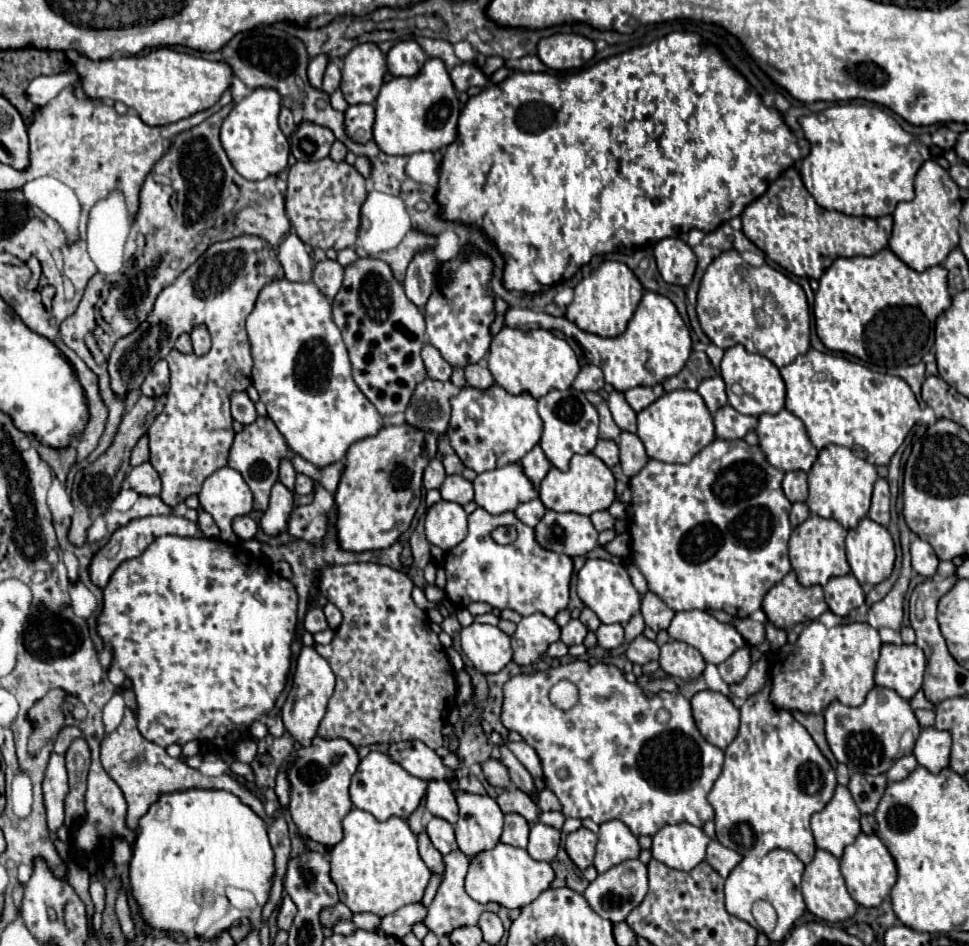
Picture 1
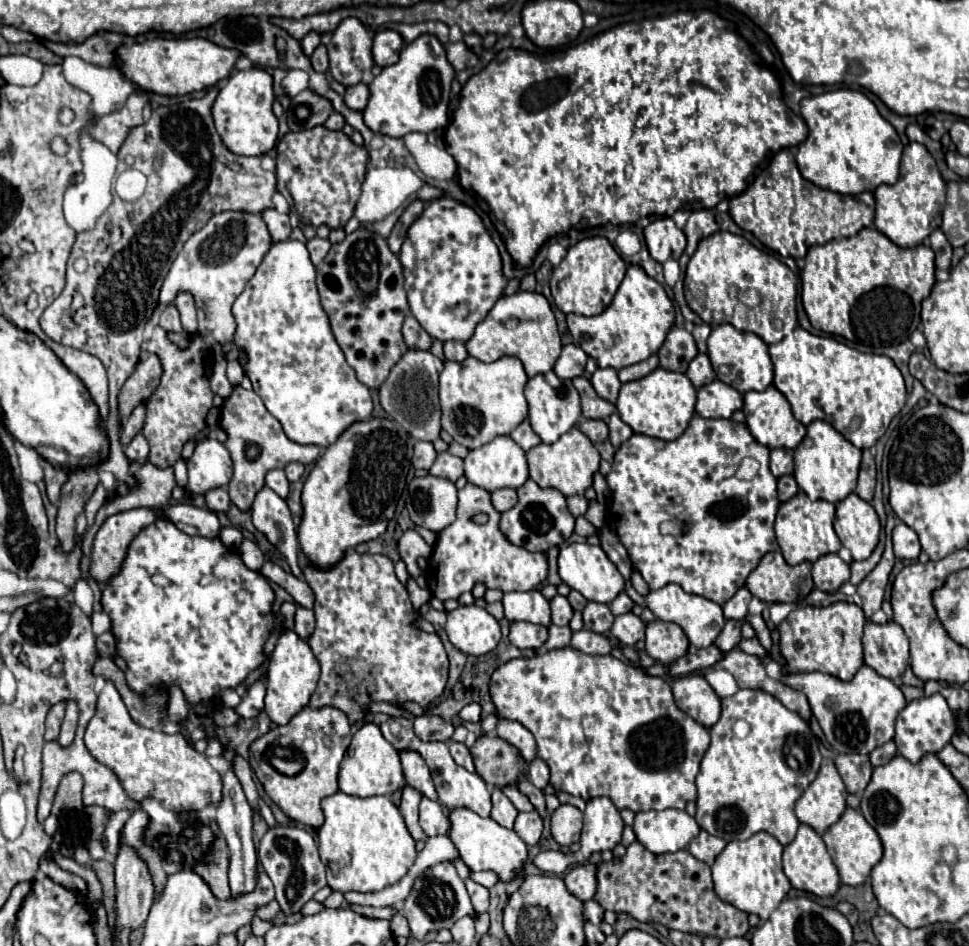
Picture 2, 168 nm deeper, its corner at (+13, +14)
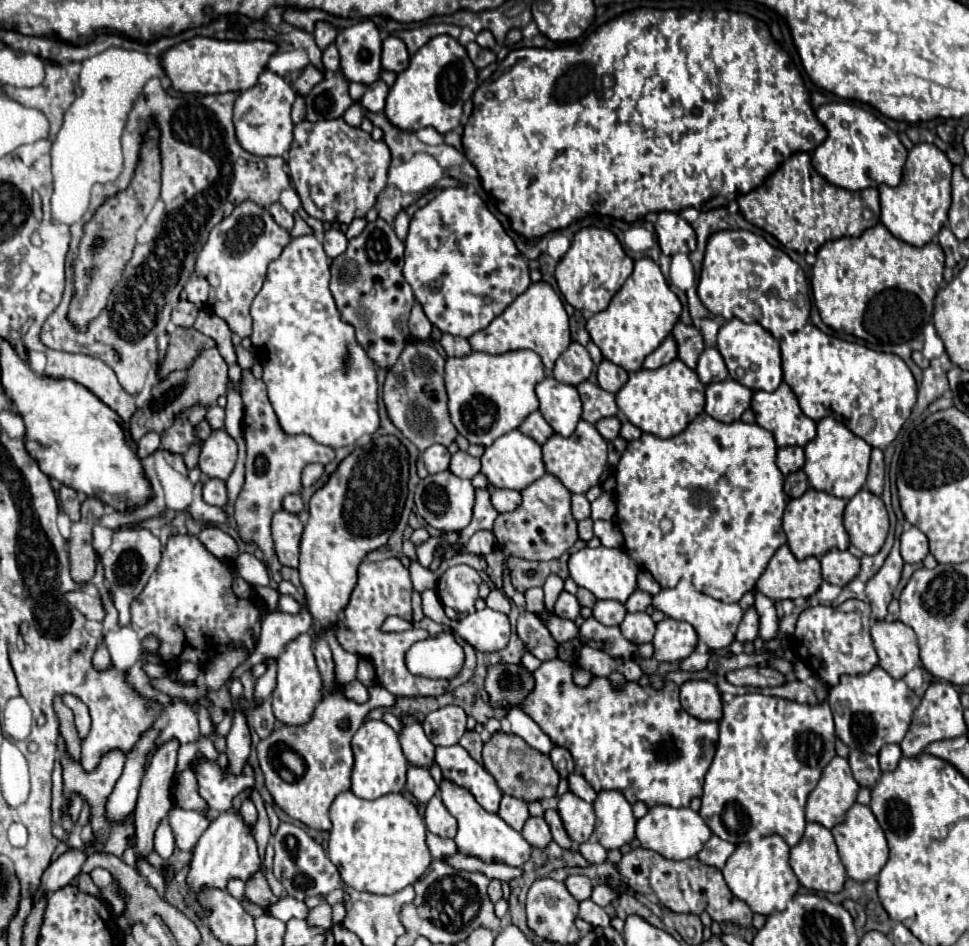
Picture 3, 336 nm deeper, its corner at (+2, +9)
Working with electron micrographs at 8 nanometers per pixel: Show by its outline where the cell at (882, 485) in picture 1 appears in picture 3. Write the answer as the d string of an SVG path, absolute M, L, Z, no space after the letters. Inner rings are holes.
M872 449L866 489L870 489L878 497L882 495L882 489L884 489L884 455L880 449Z

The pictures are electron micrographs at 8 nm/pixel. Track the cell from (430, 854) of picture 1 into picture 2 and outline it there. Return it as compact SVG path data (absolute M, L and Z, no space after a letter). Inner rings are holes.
M407 784L407 786L403 788L403 798L401 798L401 806L399 806L399 810L401 810L403 818L405 818L405 824L407 824L411 836L413 836L415 840L425 840L425 838L427 838L427 836L423 834L423 830L419 828L419 820L417 820L417 808L419 808L421 798L423 798L423 794L421 794L419 790L415 790L413 786Z

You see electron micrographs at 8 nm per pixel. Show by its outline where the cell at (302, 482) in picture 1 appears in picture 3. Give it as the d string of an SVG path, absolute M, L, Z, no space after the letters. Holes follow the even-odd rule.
M310 463L310 465L302 471L302 485L304 485L304 487L314 485L314 483L322 477L322 473L324 473L324 465L320 465L320 463Z

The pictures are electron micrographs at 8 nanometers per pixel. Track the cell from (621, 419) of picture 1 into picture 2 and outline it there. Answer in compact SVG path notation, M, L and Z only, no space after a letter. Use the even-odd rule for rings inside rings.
M597 368L591 376L591 384L595 388L595 392L609 400L609 402L615 402L617 400L617 394L619 394L619 388L621 388L621 382L617 378L617 370L615 368Z

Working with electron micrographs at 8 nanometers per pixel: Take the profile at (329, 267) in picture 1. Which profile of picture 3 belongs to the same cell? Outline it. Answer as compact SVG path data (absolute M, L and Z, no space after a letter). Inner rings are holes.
M338 229L326 231L326 235L324 235L324 251L326 251L326 255L330 259L342 255L346 251L346 245L348 245L348 239L344 237L342 231L338 231Z

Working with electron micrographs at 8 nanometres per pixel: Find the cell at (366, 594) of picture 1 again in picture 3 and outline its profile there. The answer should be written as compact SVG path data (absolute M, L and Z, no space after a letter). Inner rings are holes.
M364 559L358 569L358 583L350 595L346 609L340 615L336 625L336 637L342 649L348 653L356 653L368 659L374 665L376 677L374 681L380 683L396 697L440 697L446 693L450 681L442 679L428 679L428 677L414 677L406 669L406 649L414 645L414 641L422 641L430 637L422 629L410 629L404 633L384 633L380 627L386 617L398 615L402 619L412 621L412 581L408 569L400 563L400 559L384 559L372 563Z

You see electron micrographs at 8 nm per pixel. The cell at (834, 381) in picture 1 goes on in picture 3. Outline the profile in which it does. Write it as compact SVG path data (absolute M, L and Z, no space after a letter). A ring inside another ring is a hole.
M806 323L804 329L796 333L788 333L782 341L782 369L784 369L784 383L790 385L794 395L800 401L802 411L812 421L820 421L824 417L838 415L844 419L844 425L858 437L862 437L868 445L886 449L910 417L912 407L916 405L916 381L912 377L912 371L898 355L878 353L864 345L850 343L844 339L830 337L822 333L812 323Z

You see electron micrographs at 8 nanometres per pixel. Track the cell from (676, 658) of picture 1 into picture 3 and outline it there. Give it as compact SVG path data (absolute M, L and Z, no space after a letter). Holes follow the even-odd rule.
M666 617L656 625L656 635L652 639L654 657L658 661L682 661L698 645L698 635L690 623L674 621Z

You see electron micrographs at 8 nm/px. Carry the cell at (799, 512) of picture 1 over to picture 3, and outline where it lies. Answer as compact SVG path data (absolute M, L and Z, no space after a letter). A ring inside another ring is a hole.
M796 471L796 473L790 473L786 477L786 481L784 481L784 493L790 499L798 499L806 491L808 491L808 479L806 479L804 471Z

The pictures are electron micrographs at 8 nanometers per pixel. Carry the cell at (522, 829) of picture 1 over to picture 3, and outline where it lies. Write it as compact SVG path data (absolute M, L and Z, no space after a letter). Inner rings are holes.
M504 795L504 797L502 797L498 815L500 815L510 827L514 827L516 831L522 831L522 825L524 825L526 819L530 817L530 815L528 815L528 807L526 807L526 801L516 799L516 797L510 797L510 795Z

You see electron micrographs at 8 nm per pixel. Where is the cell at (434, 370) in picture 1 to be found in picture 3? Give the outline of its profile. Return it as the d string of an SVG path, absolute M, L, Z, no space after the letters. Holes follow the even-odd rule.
M416 303L414 309L412 309L412 315L410 315L410 333L414 339L418 341L428 341L430 335L432 335L432 323L426 319L422 307Z

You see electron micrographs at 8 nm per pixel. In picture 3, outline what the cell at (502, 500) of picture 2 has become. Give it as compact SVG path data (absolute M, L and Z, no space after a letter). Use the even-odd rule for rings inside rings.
M494 489L492 491L492 505L498 513L514 511L520 503L522 503L520 491L512 491L512 489Z

